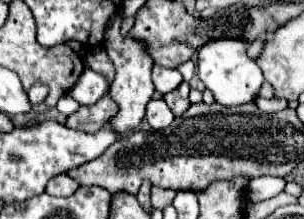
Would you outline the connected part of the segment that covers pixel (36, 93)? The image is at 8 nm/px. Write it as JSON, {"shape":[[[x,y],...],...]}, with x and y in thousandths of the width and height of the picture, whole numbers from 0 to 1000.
{"shape":[[[122,370],[95,416],[95,452],[102,452],[102,470],[109,479],[128,479],[128,470],[141,470],[148,452],[155,452],[155,425],[161,425],[161,397],[155,388],[141,388],[135,370]]]}

